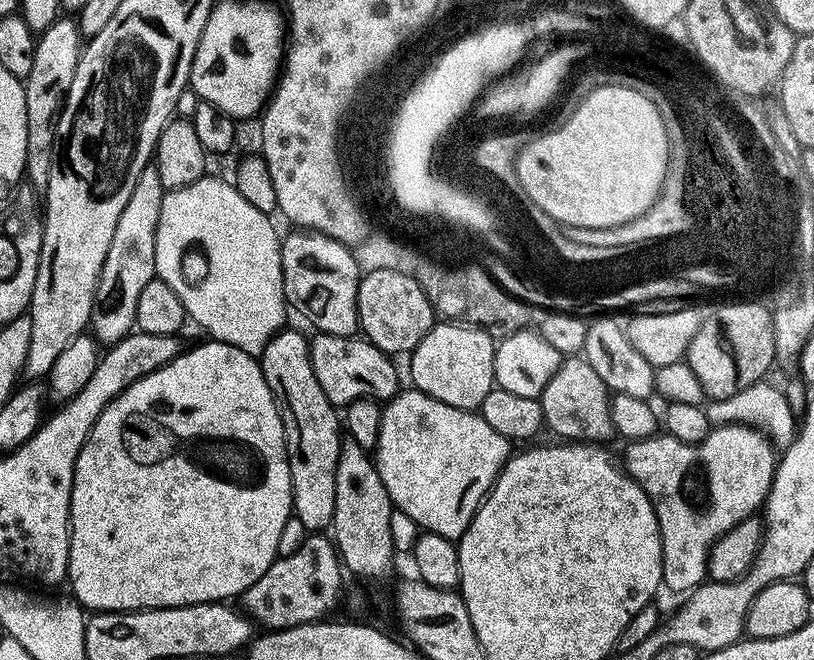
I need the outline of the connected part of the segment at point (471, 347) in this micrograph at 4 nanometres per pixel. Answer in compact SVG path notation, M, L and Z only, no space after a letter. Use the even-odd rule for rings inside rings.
M452 322L439 323L411 355L410 374L413 387L427 394L424 400L432 397L432 404L440 401L440 408L453 406L454 409L473 411L481 407L484 390L481 390L482 384L478 380L493 379L493 371L482 367L482 364L490 366L494 363L493 342L492 336L484 329Z

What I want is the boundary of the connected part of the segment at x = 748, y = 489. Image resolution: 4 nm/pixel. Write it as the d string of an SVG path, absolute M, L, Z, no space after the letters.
M725 423L723 426L713 427L707 438L700 444L687 444L686 442L678 441L676 437L669 434L655 434L646 440L637 440L627 445L628 453L624 456L624 462L622 461L623 467L626 469L628 476L637 482L649 499L655 503L657 518L660 520L663 587L666 590L669 589L674 594L683 593L682 595L685 595L704 584L708 578L709 555L712 548L725 535L739 527L744 521L753 519L764 508L768 494L774 488L772 479L776 476L776 452L772 449L771 442L773 443L763 431L745 427L740 423Z

